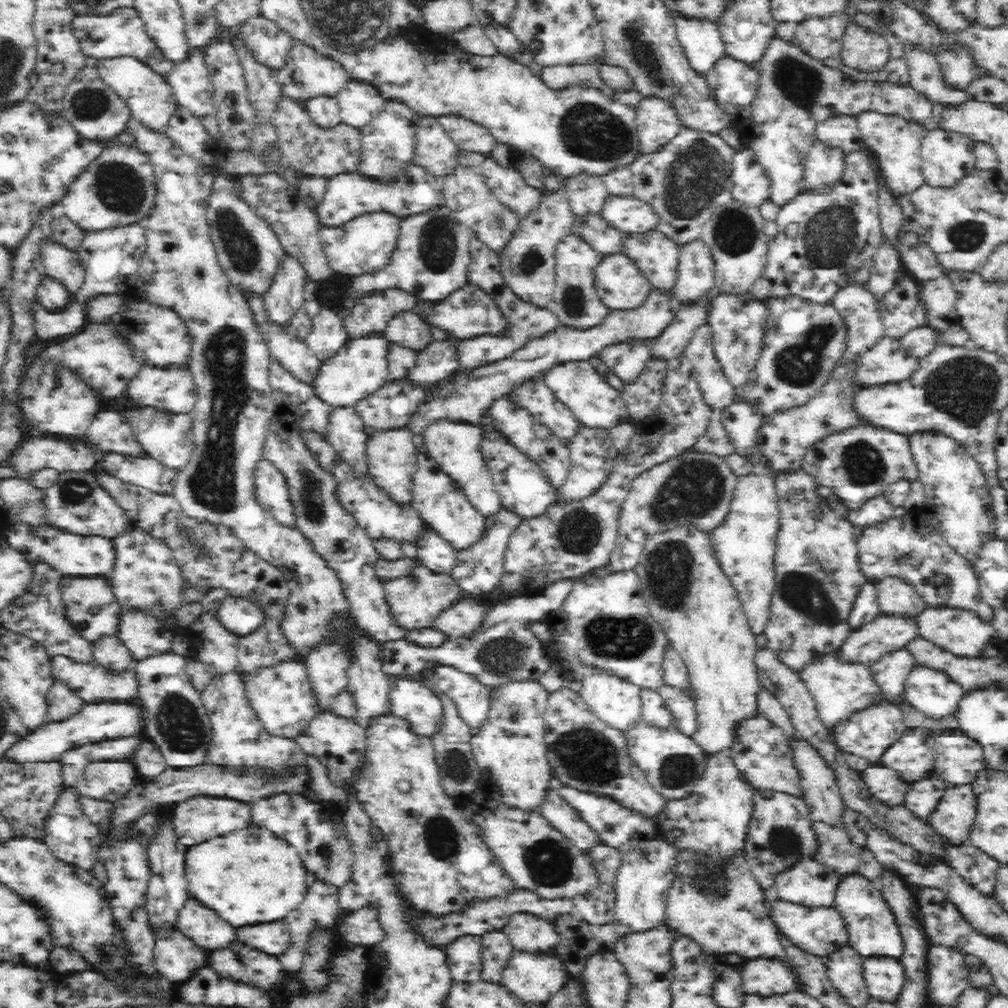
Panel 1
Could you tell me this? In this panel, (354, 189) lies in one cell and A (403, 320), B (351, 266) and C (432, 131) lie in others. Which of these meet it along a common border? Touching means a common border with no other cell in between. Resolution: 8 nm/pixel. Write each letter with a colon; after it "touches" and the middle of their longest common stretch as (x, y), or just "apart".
A: apart
B: touches (361, 213)
C: touches (427, 171)

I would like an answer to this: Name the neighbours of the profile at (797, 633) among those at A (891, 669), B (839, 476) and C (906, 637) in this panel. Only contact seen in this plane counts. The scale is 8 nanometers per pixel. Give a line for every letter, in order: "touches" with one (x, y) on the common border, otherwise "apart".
A: apart
B: touches (810, 476)
C: touches (844, 641)

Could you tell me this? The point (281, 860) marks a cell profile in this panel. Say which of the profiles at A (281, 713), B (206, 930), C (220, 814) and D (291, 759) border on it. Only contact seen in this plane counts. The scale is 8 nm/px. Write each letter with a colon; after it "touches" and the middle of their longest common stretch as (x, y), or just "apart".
A: apart
B: touches (215, 912)
C: touches (219, 836)
D: apart

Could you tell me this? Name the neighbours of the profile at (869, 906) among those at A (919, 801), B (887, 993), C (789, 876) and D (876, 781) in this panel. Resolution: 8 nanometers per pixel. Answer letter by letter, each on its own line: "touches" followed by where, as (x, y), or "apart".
A: apart
B: touches (880, 956)
C: touches (834, 891)
D: apart

